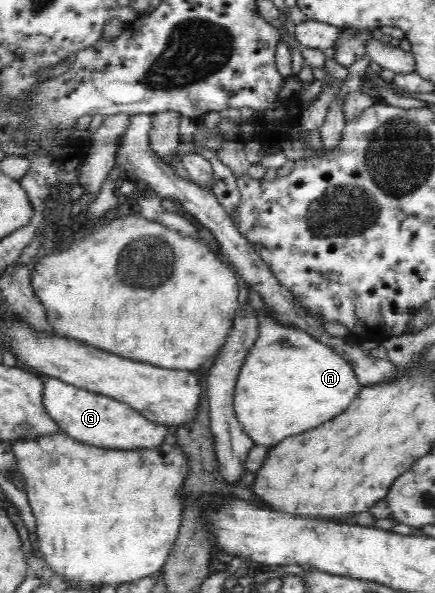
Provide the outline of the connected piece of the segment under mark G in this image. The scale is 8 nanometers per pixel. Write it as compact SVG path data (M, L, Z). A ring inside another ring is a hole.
M45 377L42 403L63 433L76 441L104 449L152 449L170 439L163 425L148 421L138 410L113 397L80 389L54 377Z

